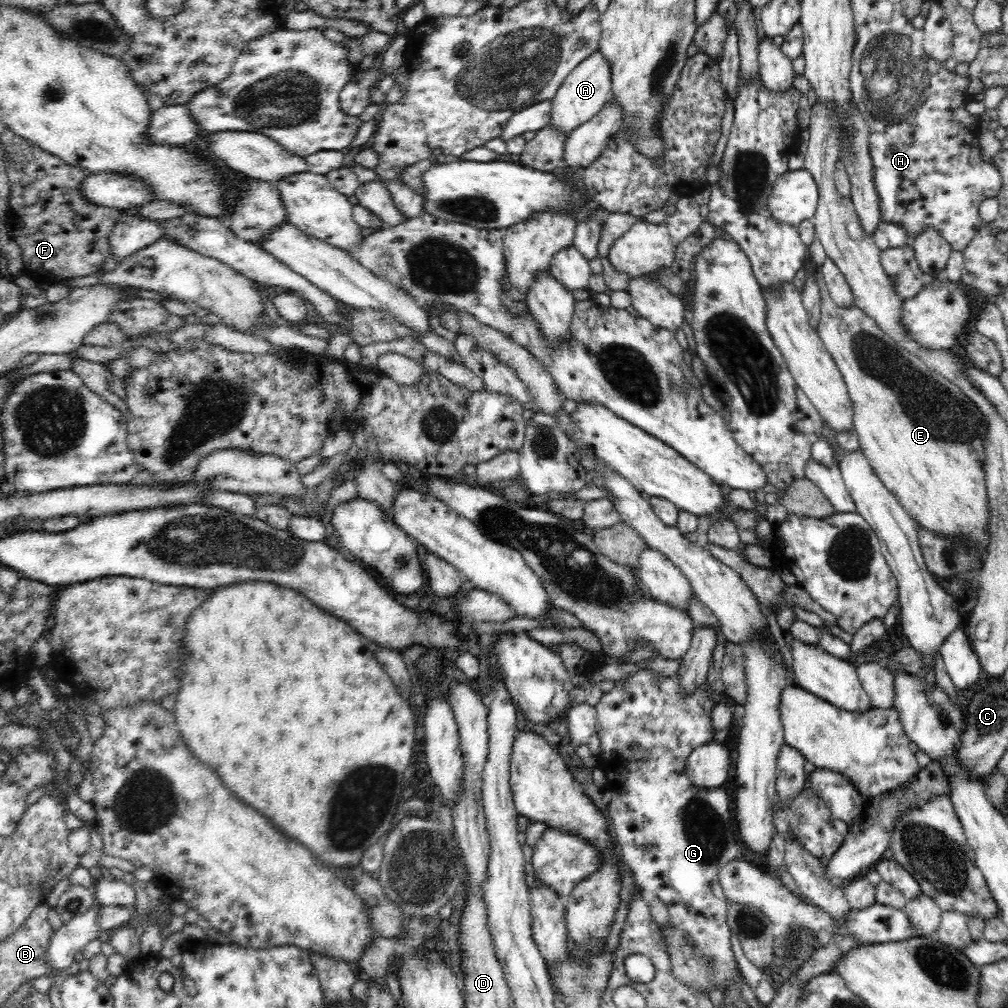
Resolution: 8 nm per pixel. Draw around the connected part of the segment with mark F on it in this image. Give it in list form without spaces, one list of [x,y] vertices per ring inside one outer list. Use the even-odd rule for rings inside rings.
[[[9,129],[1,134],[1,146],[10,158],[6,171],[11,184],[7,230],[22,251],[22,274],[39,286],[49,286],[64,278],[102,272],[108,260],[117,260],[118,264],[109,240],[120,211],[98,206],[84,197],[82,182],[90,171],[66,163]]]

